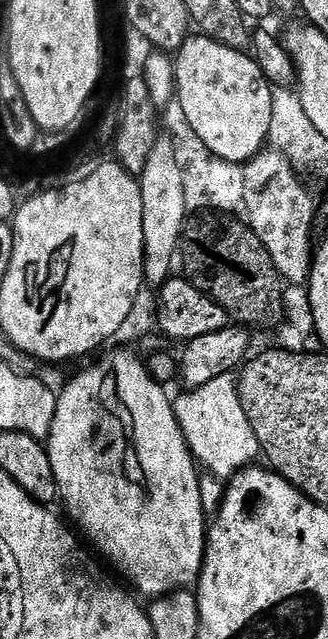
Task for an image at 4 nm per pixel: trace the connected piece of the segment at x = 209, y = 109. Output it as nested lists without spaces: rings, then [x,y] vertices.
[[[197,34],[180,46],[174,59],[176,78],[174,95],[182,105],[189,129],[199,137],[203,150],[222,162],[245,164],[260,151],[265,150],[270,133],[271,99],[273,84],[265,79],[260,66],[251,54],[235,47],[227,47],[218,41]]]

